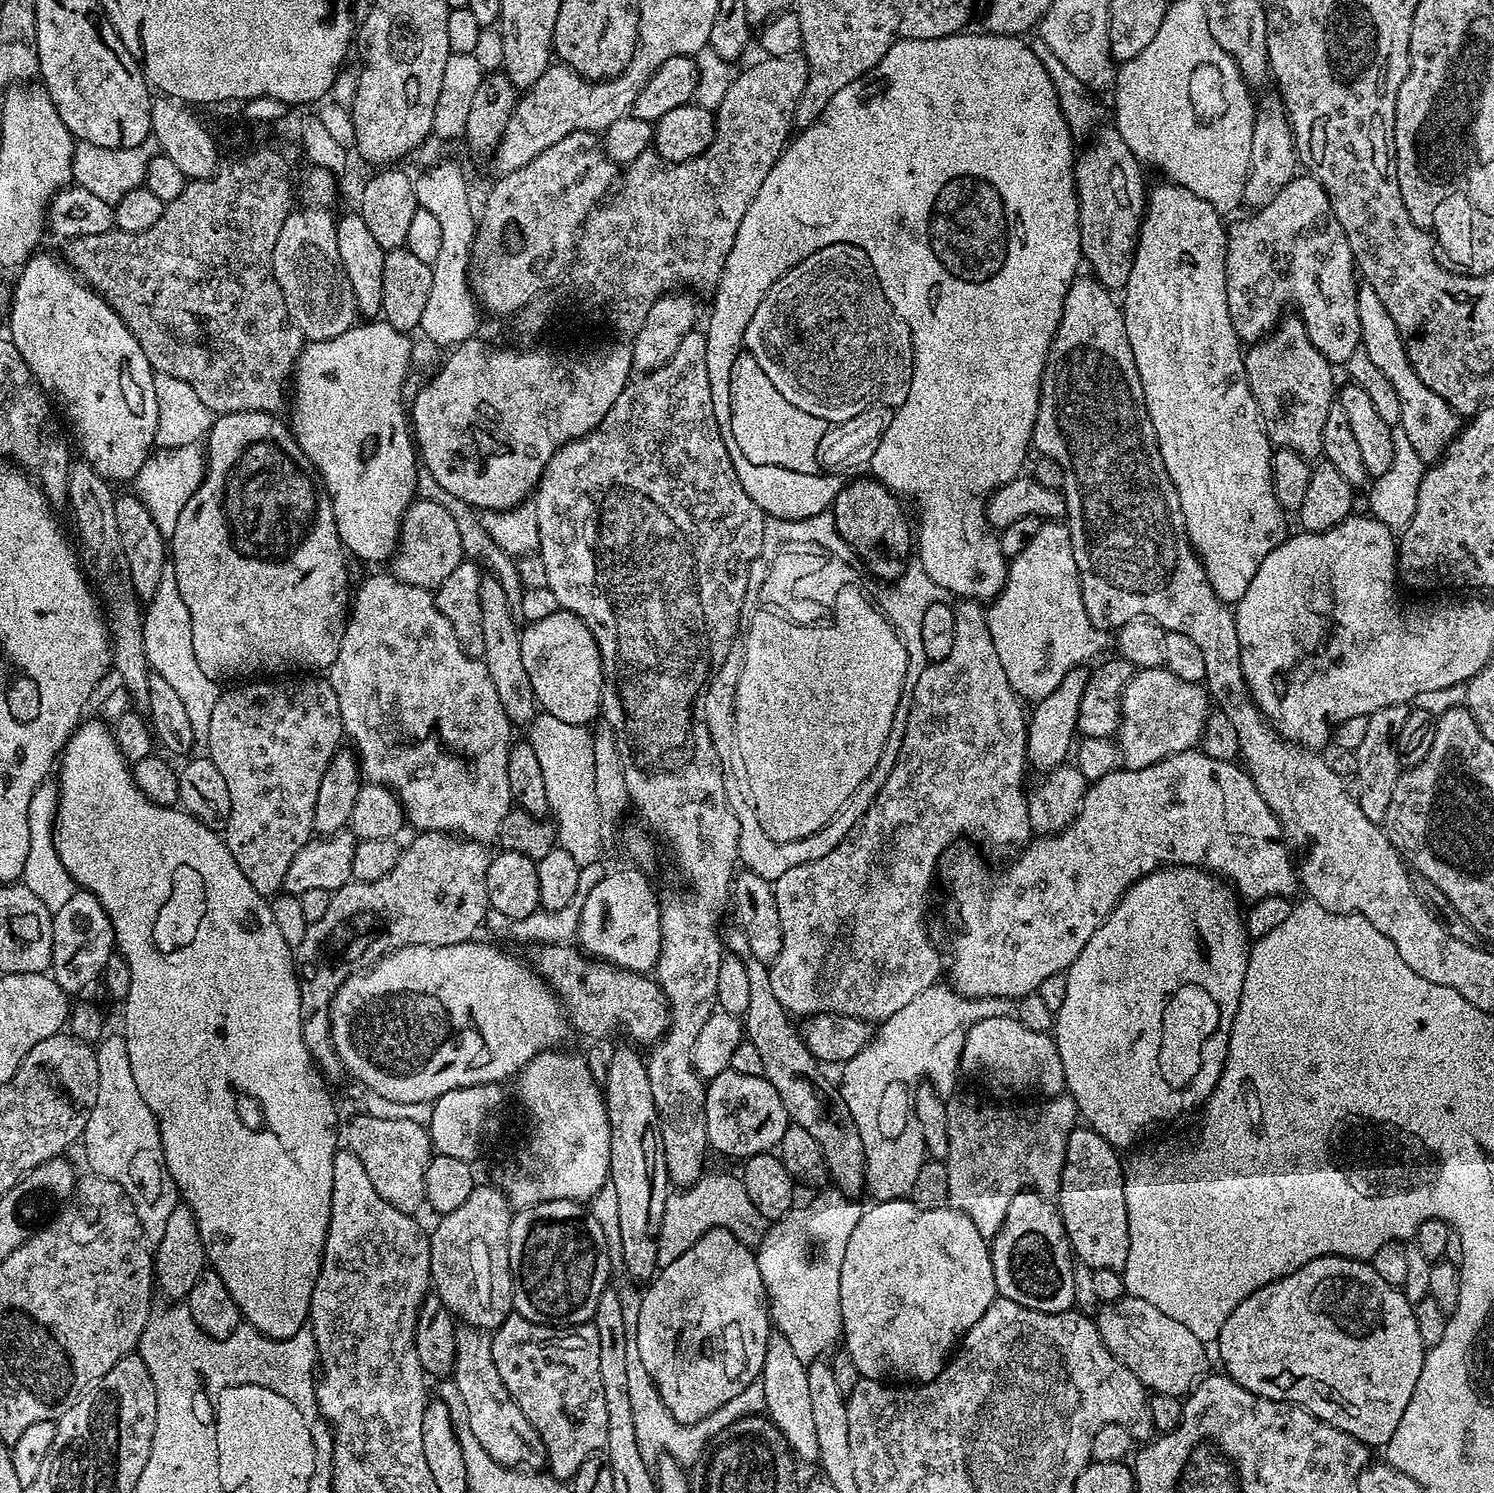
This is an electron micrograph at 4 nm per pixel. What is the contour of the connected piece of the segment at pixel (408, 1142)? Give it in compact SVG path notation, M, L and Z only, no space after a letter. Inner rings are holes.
M359 1114L348 1124L347 1151L353 1152L362 1162L374 1190L394 1206L394 1210L402 1210L409 1214L419 1213L419 1208L425 1207L424 1191L426 1190L426 1166L432 1160L434 1149L428 1129L418 1122L406 1122L406 1118L374 1118L367 1114Z

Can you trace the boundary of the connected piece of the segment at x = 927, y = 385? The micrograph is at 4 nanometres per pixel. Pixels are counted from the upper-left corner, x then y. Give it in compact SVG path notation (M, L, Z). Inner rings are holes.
M987 30L972 31L956 32L942 38L898 41L890 46L890 50L886 50L878 66L871 68L862 78L850 82L850 86L842 86L842 90L838 90L838 94L830 98L830 106L826 106L824 113L810 127L799 129L798 134L791 137L778 162L774 162L770 174L766 174L766 182L762 182L758 194L754 194L754 202L750 202L750 210L746 210L742 226L738 226L738 234L726 258L722 278L711 297L712 313L708 316L708 328L706 327L706 371L710 373L710 399L714 402L714 418L718 418L718 430L722 434L722 442L726 442L726 450L730 450L730 462L734 462L738 482L742 482L742 490L746 490L746 494L754 498L765 517L806 519L829 511L832 501L842 487L842 480L838 477L822 476L819 471L800 474L797 470L782 469L774 465L755 465L742 454L731 425L730 370L745 347L746 328L768 290L774 290L774 286L782 282L788 274L792 274L804 262L828 248L836 245L864 248L873 263L874 273L884 296L909 327L913 340L913 381L910 382L906 402L891 413L892 421L883 425L878 446L870 457L871 475L882 481L897 496L909 496L916 503L916 508L920 511L920 532L918 528L914 536L918 556L920 552L918 564L934 583L944 589L945 593L953 592L956 598L991 602L1004 589L1009 561L1000 549L999 535L988 522L986 501L996 489L1025 471L1024 459L1030 453L1034 418L1038 418L1040 383L1046 358L1058 330L1058 322L1062 318L1066 294L1081 271L1082 253L1078 222L1080 203L1076 197L1078 148L1072 145L1073 132L1059 108L1058 94L1055 93L1054 83L1047 73L1041 53L1037 50L1035 52L1030 45L1023 44L1025 41L1019 36L996 36Z

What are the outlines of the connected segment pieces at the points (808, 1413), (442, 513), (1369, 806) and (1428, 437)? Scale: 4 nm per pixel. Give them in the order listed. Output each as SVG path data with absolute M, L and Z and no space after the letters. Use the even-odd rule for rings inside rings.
M773 1331L768 1338L766 1358L762 1362L759 1383L766 1390L766 1416L780 1431L782 1438L792 1449L797 1461L815 1465L818 1461L818 1438L810 1403L810 1389L806 1382L808 1365L794 1354L790 1342L781 1332Z
M413 500L400 520L400 539L396 541L396 550L390 557L391 575L410 586L434 590L446 582L446 578L464 560L461 535L451 512L438 502Z
M1390 704L1372 713L1366 722L1366 734L1362 738L1362 746L1358 746L1355 751L1354 795L1362 806L1362 814L1366 814L1370 822L1378 825L1383 825L1386 810L1390 810L1390 798L1394 794L1394 786L1402 771L1396 743L1398 734L1402 734L1402 725L1405 724L1409 711L1408 704Z
M1361 283L1356 289L1358 298L1358 320L1360 322L1360 342L1374 366L1386 374L1386 378L1398 393L1398 402L1402 402L1402 418L1398 427L1406 430L1406 438L1410 438L1410 446L1414 446L1414 454L1431 466L1443 456L1450 442L1461 430L1462 420L1458 413L1443 398L1430 390L1422 378L1412 369L1408 362L1408 351L1398 334L1398 326L1394 326L1394 318L1390 318L1386 306L1382 306L1382 298L1374 294L1374 286Z

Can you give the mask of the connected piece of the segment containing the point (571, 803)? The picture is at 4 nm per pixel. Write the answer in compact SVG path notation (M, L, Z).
M543 710L537 711L527 732L527 743L534 746L534 754L541 765L546 802L556 825L558 847L566 850L566 854L582 866L597 863L601 859L600 847L604 844L606 824L600 819L598 798L594 798L592 732L583 724L562 722L562 718L554 718L554 714Z

